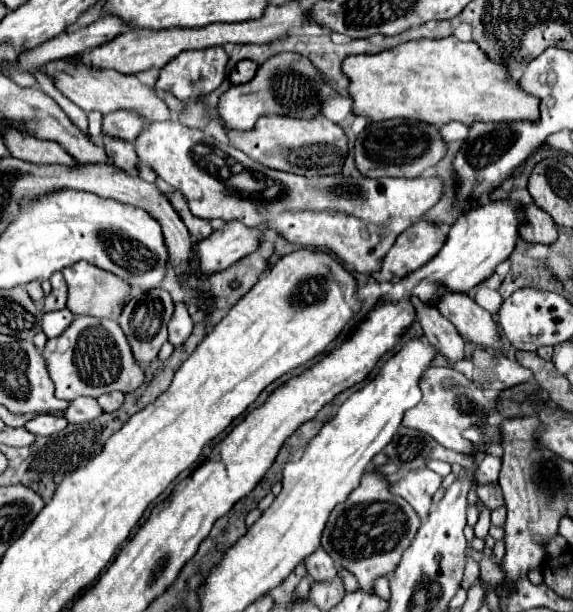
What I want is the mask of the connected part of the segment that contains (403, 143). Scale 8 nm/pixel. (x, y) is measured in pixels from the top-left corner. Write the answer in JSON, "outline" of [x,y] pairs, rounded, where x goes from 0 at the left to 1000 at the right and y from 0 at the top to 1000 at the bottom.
{"outline":[[[674,194],[642,201],[618,237],[621,273],[635,289],[733,289],[747,273],[757,273],[782,247],[768,221],[768,208],[729,194]]]}

